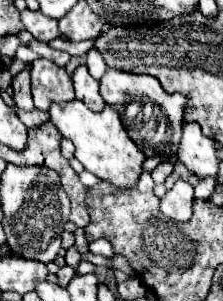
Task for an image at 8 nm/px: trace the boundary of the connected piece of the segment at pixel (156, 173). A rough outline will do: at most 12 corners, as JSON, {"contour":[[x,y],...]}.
{"contour":[[162,162],[152,170],[152,180],[162,184],[172,174],[172,164]]}

